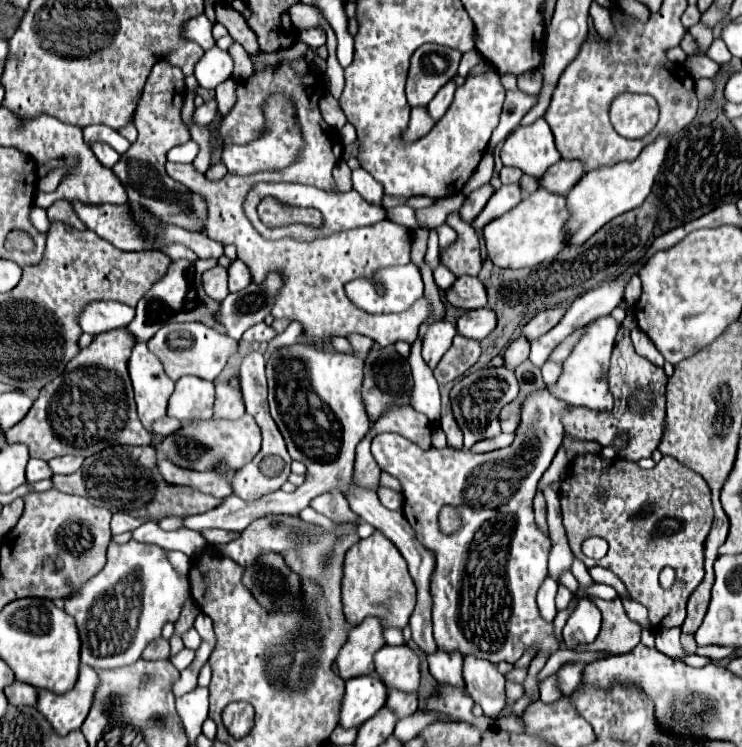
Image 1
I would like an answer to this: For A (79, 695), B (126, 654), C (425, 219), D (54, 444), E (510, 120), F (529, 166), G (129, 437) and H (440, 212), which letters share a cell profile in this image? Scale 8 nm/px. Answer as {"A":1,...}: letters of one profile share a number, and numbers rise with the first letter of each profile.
{"A":1,"B":2,"C":3,"D":4,"E":5,"F":6,"G":4,"H":3}

